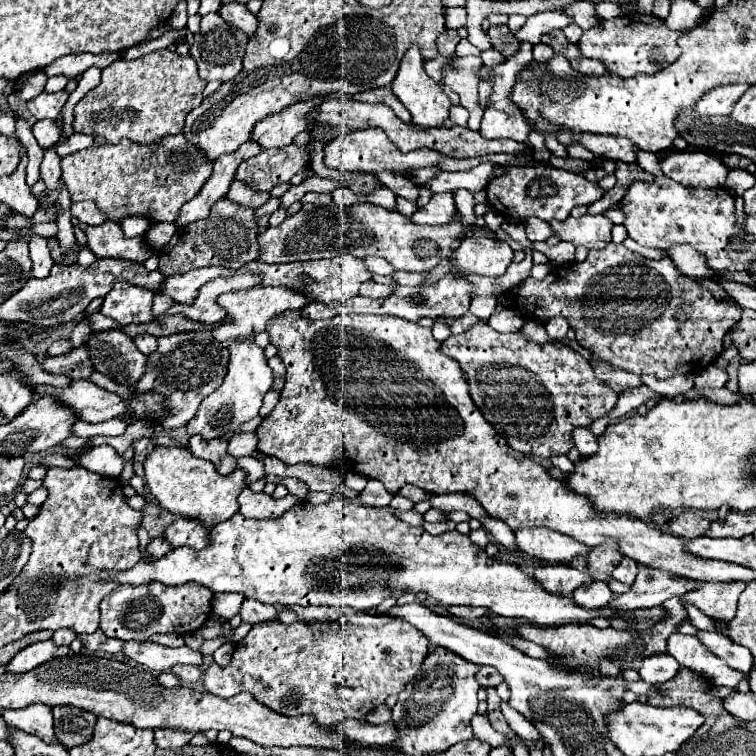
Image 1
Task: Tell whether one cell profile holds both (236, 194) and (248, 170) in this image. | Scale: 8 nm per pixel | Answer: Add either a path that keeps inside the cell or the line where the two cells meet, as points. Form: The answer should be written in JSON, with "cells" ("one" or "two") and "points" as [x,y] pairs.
{"cells":"two","points":[[235,178],[237,178],[240,182],[246,183],[248,186],[251,186],[255,191],[270,192]]}

